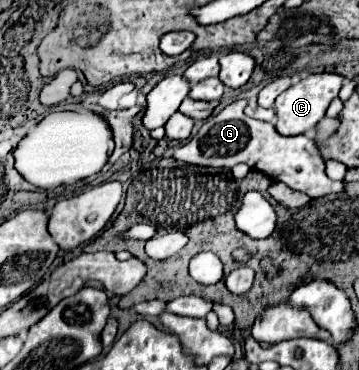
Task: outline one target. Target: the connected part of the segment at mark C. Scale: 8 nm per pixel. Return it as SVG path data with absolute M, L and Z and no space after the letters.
M315 73L315 75L307 75L303 81L289 87L285 93L281 93L277 101L273 103L273 109L277 113L277 123L275 123L277 133L283 137L295 137L295 135L305 135L311 129L315 129L317 123L325 117L329 103L337 97L341 83L343 83L341 75Z

